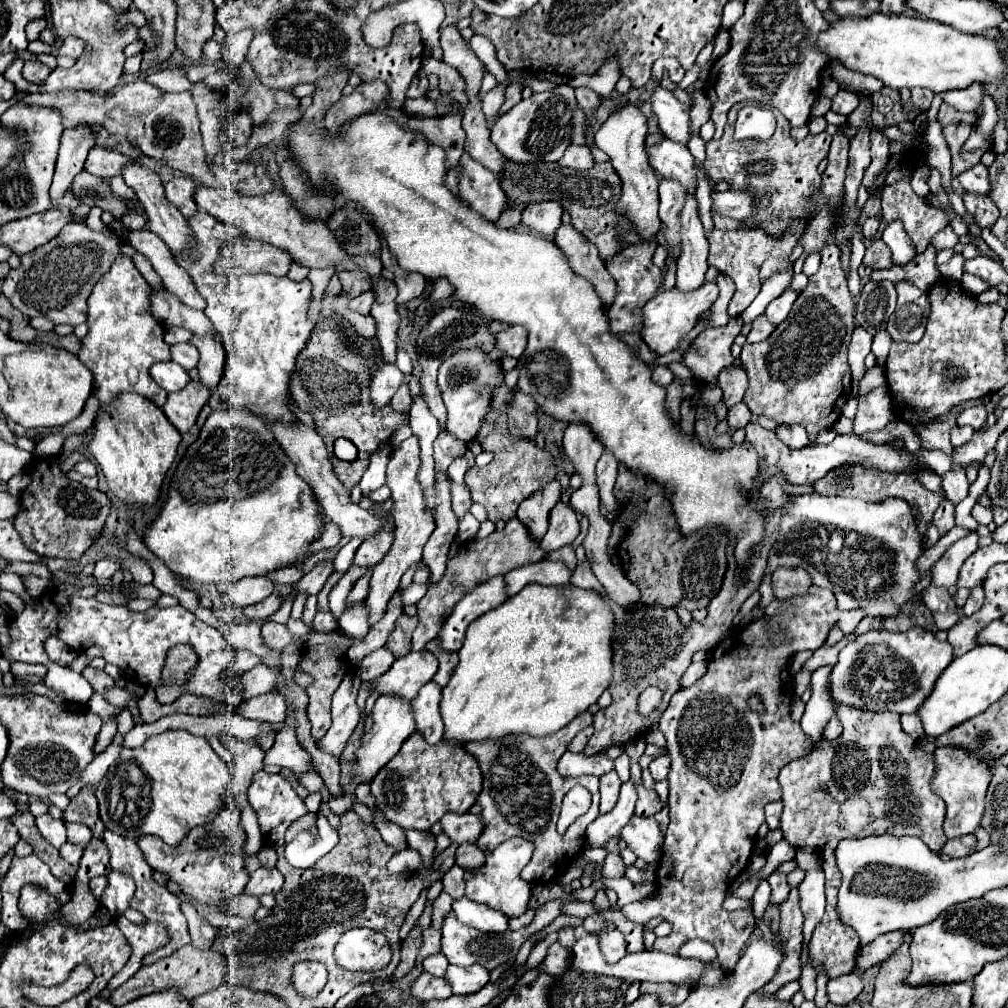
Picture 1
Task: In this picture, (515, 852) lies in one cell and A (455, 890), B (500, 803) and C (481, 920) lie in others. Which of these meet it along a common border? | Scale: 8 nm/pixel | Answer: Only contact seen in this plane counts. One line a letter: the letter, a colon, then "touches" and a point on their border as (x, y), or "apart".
A: touches (464, 882)
B: touches (530, 857)
C: touches (487, 905)

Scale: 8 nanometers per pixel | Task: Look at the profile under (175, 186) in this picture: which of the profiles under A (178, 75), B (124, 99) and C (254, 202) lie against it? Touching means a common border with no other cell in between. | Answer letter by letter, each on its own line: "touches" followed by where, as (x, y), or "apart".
A: apart
B: touches (189, 176)
C: touches (193, 197)

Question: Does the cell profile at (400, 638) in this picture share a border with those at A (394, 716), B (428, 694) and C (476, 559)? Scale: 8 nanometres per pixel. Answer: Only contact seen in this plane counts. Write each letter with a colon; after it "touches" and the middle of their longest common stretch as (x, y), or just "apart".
A: apart
B: apart
C: touches (413, 632)

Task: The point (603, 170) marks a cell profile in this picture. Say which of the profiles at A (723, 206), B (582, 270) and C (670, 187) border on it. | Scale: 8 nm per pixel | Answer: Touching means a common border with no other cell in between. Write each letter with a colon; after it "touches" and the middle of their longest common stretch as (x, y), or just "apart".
A: apart
B: touches (589, 241)
C: apart

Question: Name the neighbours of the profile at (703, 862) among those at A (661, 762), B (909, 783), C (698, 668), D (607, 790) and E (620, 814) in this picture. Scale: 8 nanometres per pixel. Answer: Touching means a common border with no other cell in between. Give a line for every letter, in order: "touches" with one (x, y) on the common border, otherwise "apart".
A: touches (670, 764)
B: touches (785, 765)
C: touches (697, 679)
D: apart
E: apart

